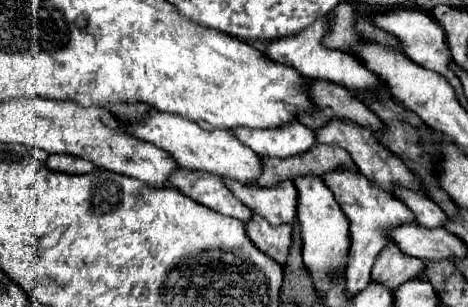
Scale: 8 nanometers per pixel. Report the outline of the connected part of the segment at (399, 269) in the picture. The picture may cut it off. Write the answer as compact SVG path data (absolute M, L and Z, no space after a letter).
M388 244L380 250L378 260L372 266L372 282L384 282L384 286L392 286L396 290L402 282L418 278L424 268L424 260L406 256L398 246Z

